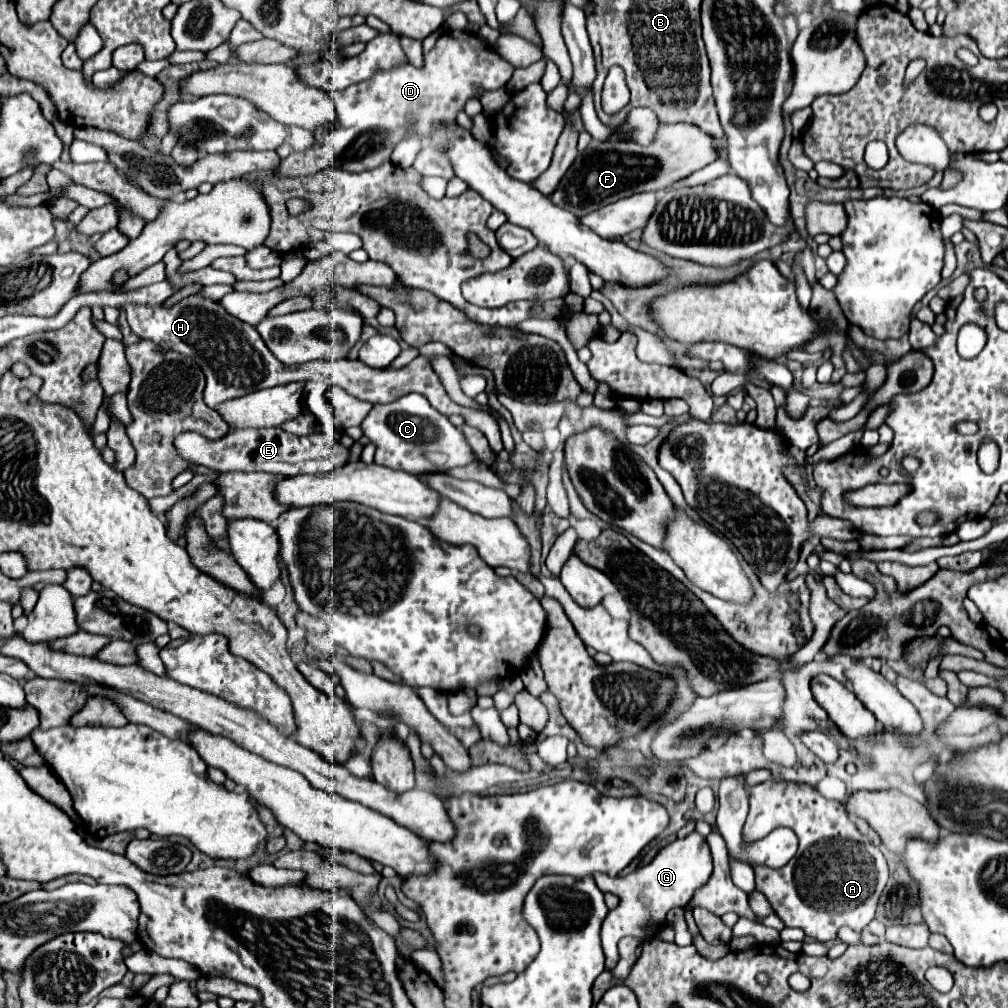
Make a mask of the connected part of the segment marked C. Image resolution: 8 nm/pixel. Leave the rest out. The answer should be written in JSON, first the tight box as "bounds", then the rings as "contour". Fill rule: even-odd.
{"bounds":[362,393,476,475],"contour":[[[408,393],[388,405],[374,405],[364,419],[362,429],[364,435],[378,447],[374,461],[384,467],[420,475],[426,471],[448,471],[476,461],[464,433],[454,427],[446,415],[432,409],[428,399],[420,393]]]}

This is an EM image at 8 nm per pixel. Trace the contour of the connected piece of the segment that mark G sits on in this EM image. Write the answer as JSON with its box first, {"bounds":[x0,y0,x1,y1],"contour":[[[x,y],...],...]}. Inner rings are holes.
{"bounds":[594,831,712,969],"contour":[[[692,831],[684,839],[676,839],[662,847],[656,857],[644,865],[632,871],[630,875],[624,877],[608,877],[608,875],[596,875],[594,881],[600,885],[600,891],[604,893],[614,893],[620,897],[620,905],[610,911],[602,923],[602,949],[604,955],[608,957],[608,969],[610,965],[614,967],[618,963],[618,941],[624,935],[634,935],[638,939],[644,939],[644,925],[656,925],[662,927],[666,913],[674,907],[684,907],[694,891],[708,881],[712,875],[712,859],[706,857],[706,839]]]}

